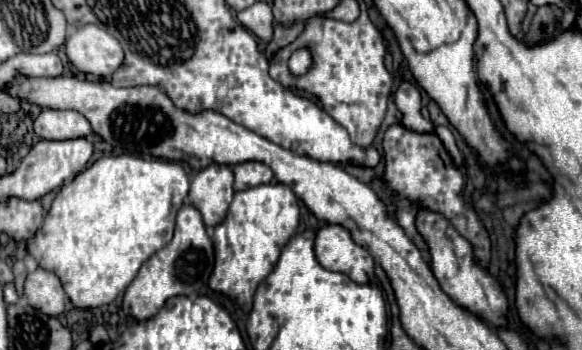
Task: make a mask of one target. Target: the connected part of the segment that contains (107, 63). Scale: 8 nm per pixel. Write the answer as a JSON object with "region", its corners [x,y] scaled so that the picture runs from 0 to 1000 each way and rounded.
{"region":[[[144,71],[113,111],[110,151],[117,174],[141,209],[189,226],[213,174],[213,146],[192,100],[172,77]]]}

